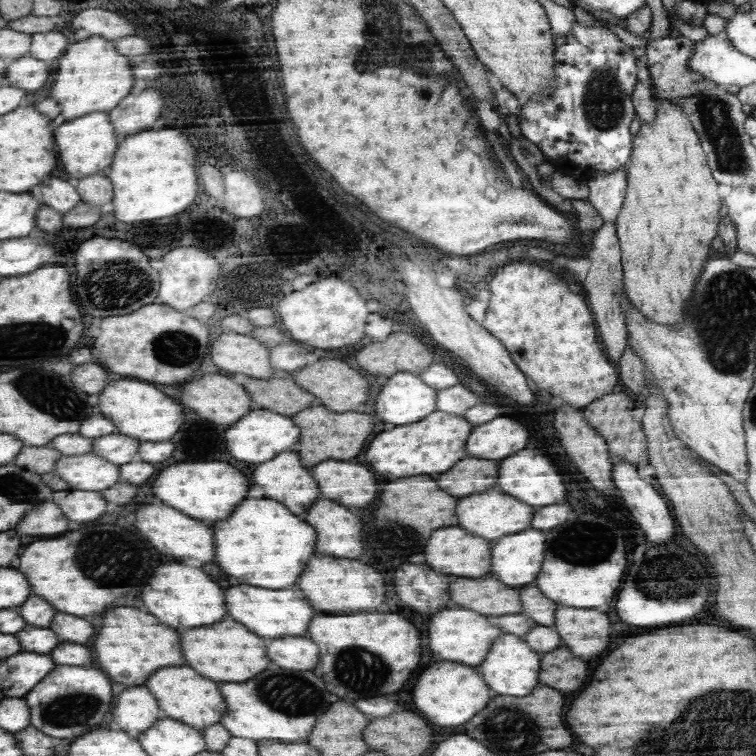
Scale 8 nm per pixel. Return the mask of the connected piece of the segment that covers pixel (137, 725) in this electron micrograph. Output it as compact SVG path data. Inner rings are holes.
M144 686L120 692L112 714L120 730L128 730L128 734L136 734L136 738L148 728L152 728L160 718L166 718L152 692Z

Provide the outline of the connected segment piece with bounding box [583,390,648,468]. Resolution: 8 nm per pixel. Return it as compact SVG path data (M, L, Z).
M625 390L598 398L584 407L583 413L587 416L588 422L607 439L612 456L617 461L631 462L637 468L639 464L646 465L648 463L648 452L646 452L648 443L647 433L642 432L643 426L634 420L632 410L634 410L634 400L628 396L628 392Z

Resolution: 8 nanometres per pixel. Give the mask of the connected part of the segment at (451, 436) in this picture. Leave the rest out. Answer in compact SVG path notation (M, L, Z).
M435 410L434 413L424 417L422 422L396 426L394 430L378 434L372 440L372 446L368 446L364 454L368 464L372 462L372 470L384 474L390 482L396 478L418 476L418 474L442 474L468 456L464 446L473 429L474 424L466 417Z

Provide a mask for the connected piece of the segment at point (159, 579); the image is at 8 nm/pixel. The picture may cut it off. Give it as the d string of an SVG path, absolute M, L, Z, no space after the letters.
M168 562L156 568L148 586L142 590L142 602L148 606L150 614L160 618L160 622L168 622L168 626L176 626L178 630L210 626L226 616L224 590L218 586L218 582L200 568L178 562Z

